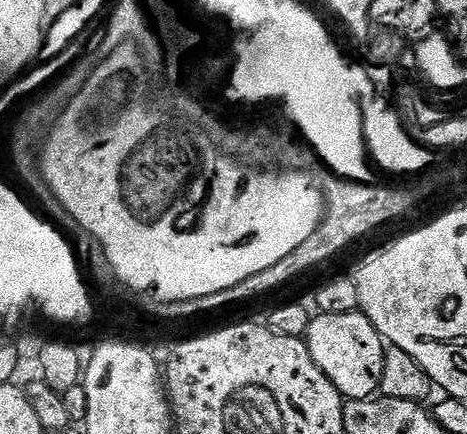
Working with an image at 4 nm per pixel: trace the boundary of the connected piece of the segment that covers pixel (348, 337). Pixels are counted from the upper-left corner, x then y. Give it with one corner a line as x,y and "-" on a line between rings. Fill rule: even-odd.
319,312
312,315
305,343
315,365
323,371
325,378
329,378
329,382
333,382
335,389
347,400
370,400
379,392
381,370
385,370
385,354
383,353
385,341
373,326
373,322
369,322
369,318
362,312
350,312
349,314

